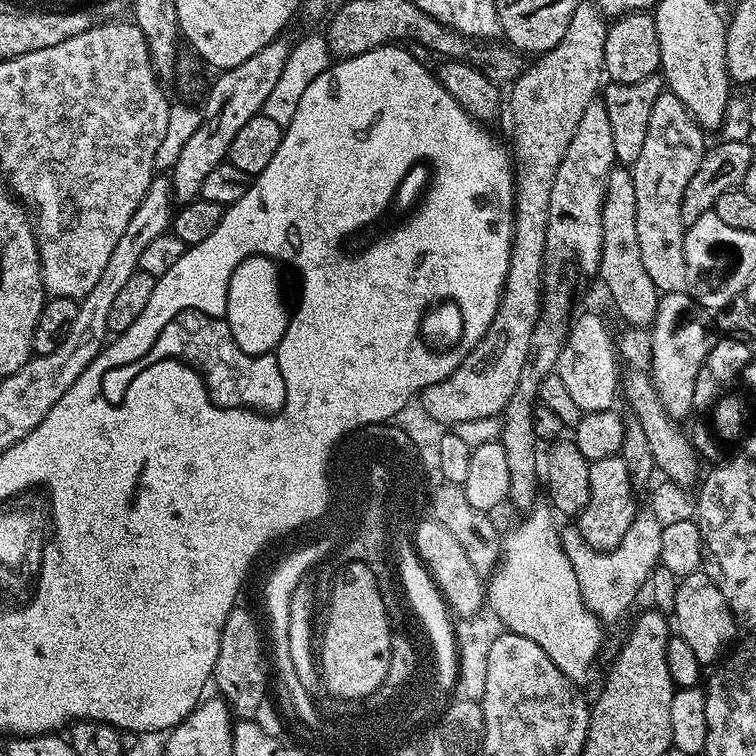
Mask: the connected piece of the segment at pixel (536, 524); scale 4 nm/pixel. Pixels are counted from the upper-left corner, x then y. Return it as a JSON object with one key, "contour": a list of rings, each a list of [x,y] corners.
{"contour":[[[533,507],[521,524],[503,533],[500,562],[486,584],[486,608],[504,623],[503,627],[507,631],[522,634],[522,638],[530,638],[530,642],[538,642],[538,646],[546,650],[550,662],[554,662],[554,666],[558,666],[558,670],[562,670],[562,674],[566,674],[566,678],[574,685],[582,686],[596,672],[596,659],[604,644],[605,625],[585,606],[574,567],[560,544],[558,524],[552,521],[553,513],[544,508]]]}

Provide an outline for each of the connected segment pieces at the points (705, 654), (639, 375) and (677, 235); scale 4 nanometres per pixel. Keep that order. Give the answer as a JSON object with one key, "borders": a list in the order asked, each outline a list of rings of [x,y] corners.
{"borders":[[[[702,570],[679,577],[677,597],[674,598],[671,615],[674,617],[675,635],[686,638],[702,666],[708,666],[711,660],[719,661],[725,649],[733,643],[732,635],[738,631],[736,618],[732,615],[726,598],[722,598],[722,590],[718,590],[718,586],[714,586],[712,579]]],[[[627,367],[621,371],[619,391],[621,397],[623,399],[625,397],[628,402],[632,410],[630,411],[631,415],[639,420],[650,445],[650,451],[654,456],[656,467],[660,472],[664,471],[663,479],[672,481],[680,487],[691,489],[693,487],[692,483],[696,480],[696,475],[698,475],[697,480],[701,475],[702,461],[685,429],[683,432],[679,421],[673,419],[665,410],[665,407],[662,406],[651,377],[647,373]]],[[[667,90],[660,93],[654,110],[650,110],[650,126],[646,126],[646,142],[638,153],[638,162],[630,165],[634,178],[634,202],[638,206],[638,251],[642,254],[642,266],[650,274],[656,291],[682,292],[688,288],[686,250],[682,222],[682,194],[686,185],[694,178],[698,162],[702,162],[706,151],[705,129],[686,110],[682,98]]]]}

